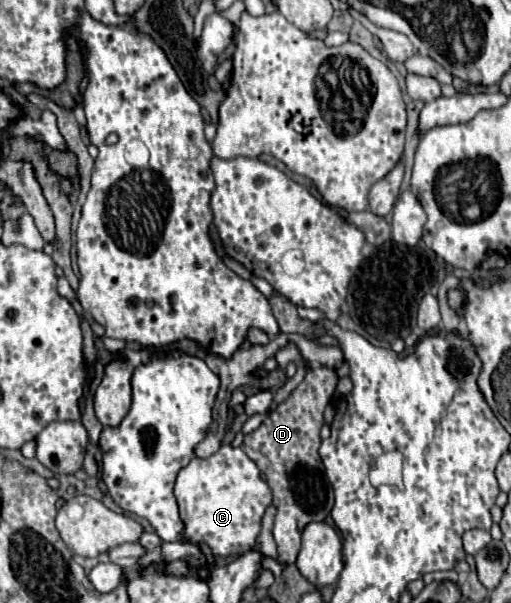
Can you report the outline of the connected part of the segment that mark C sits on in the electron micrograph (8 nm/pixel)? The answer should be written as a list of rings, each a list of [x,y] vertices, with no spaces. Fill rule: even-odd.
[[[223,445],[207,459],[195,457],[187,467],[183,467],[175,481],[175,497],[185,523],[185,539],[189,543],[163,543],[163,561],[169,563],[175,559],[185,559],[195,567],[205,563],[201,543],[207,545],[213,555],[223,557],[237,557],[249,551],[261,531],[259,521],[271,505],[271,489],[265,481],[261,481],[257,465],[241,447],[231,445]]]

